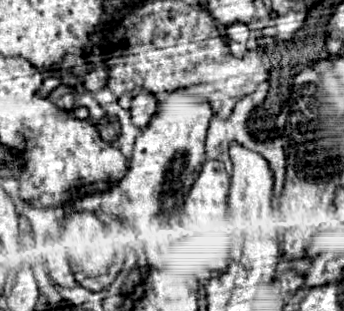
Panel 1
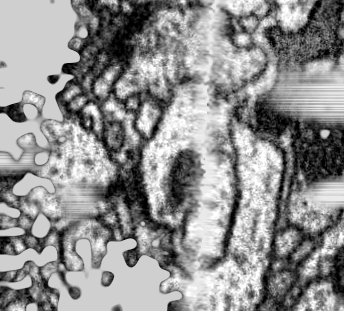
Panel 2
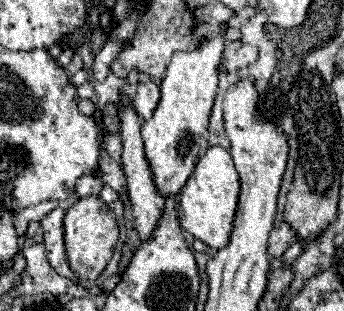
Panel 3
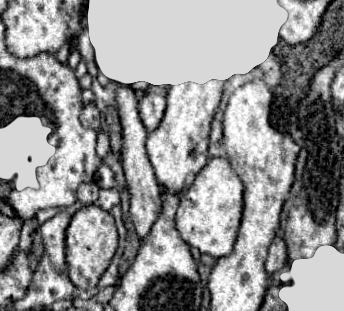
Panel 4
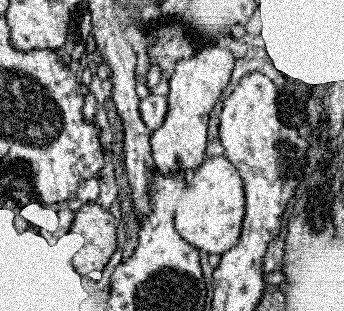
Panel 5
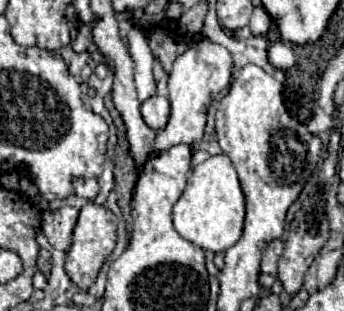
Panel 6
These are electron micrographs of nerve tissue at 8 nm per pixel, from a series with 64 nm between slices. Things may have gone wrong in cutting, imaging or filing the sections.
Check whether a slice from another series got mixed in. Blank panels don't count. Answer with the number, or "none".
none

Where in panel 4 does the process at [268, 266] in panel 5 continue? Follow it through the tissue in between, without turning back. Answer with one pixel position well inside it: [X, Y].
[277, 257]

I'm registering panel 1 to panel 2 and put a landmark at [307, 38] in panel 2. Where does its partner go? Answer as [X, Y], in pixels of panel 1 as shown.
[301, 47]

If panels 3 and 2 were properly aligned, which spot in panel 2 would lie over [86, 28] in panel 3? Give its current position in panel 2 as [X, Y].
[90, 46]

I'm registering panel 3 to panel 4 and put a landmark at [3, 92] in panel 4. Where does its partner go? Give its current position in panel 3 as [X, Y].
[0, 84]

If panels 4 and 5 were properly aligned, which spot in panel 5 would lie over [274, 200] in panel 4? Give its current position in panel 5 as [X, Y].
[274, 200]

